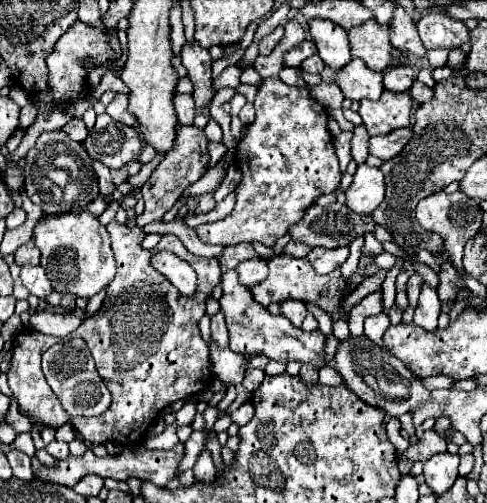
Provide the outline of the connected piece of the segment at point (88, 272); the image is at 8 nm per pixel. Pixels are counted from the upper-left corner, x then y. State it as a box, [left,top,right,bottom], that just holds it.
[33,212,115,298]

